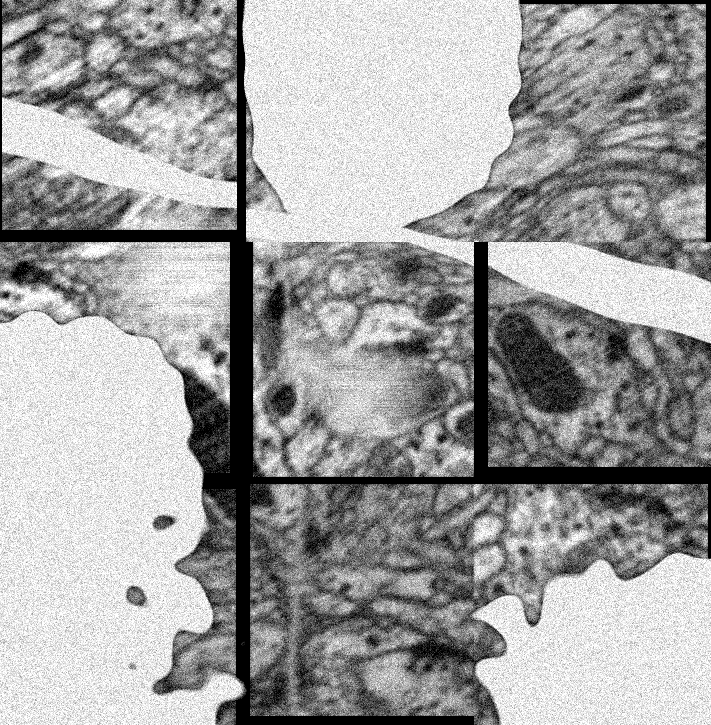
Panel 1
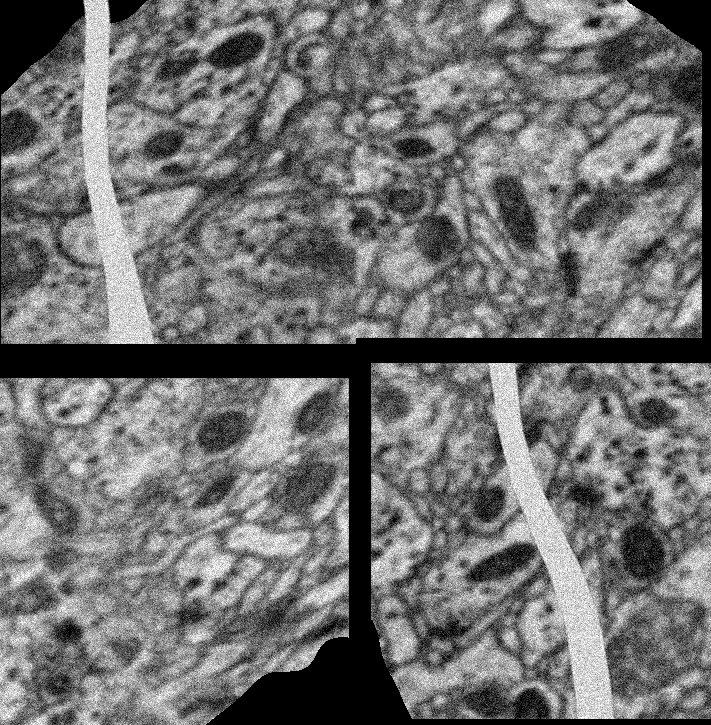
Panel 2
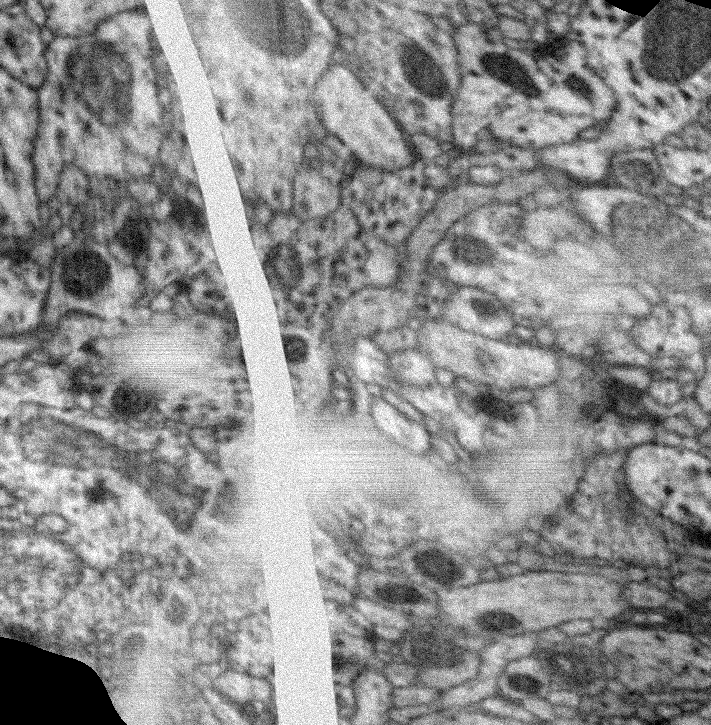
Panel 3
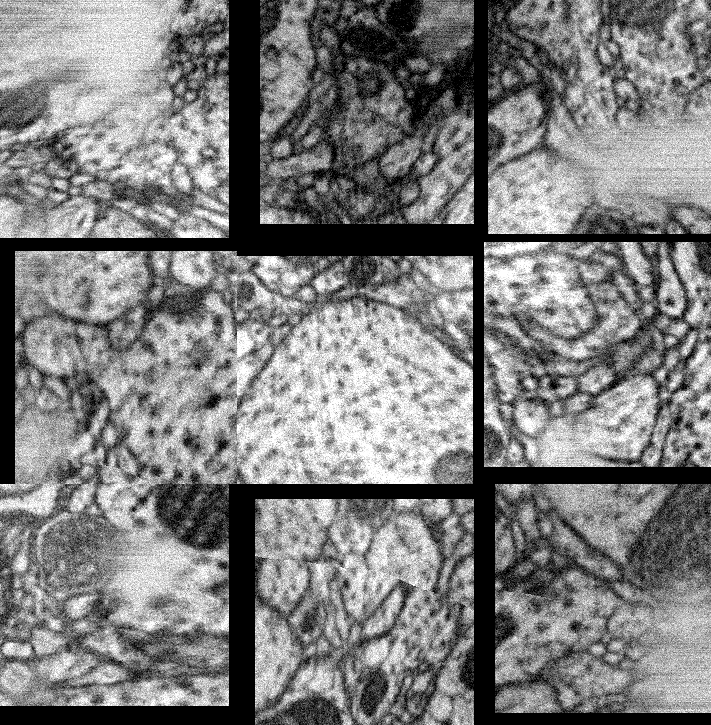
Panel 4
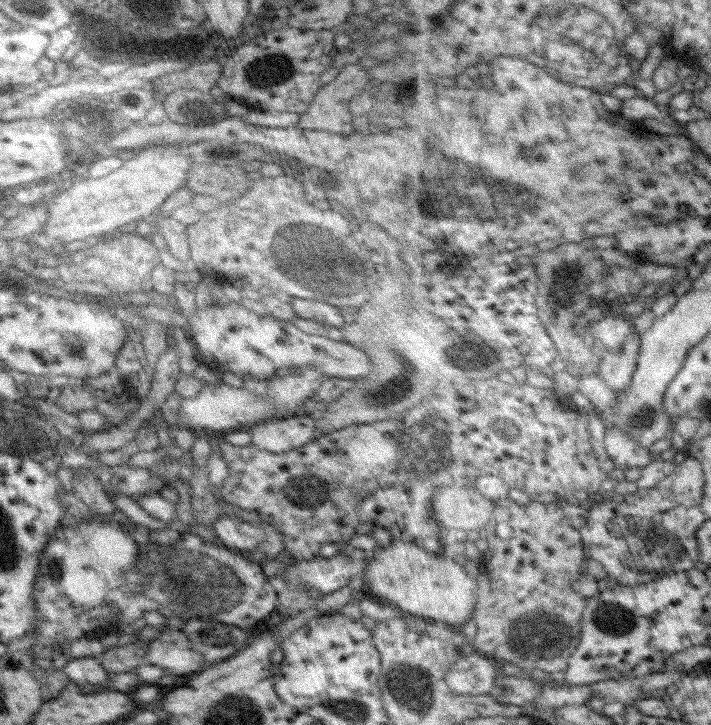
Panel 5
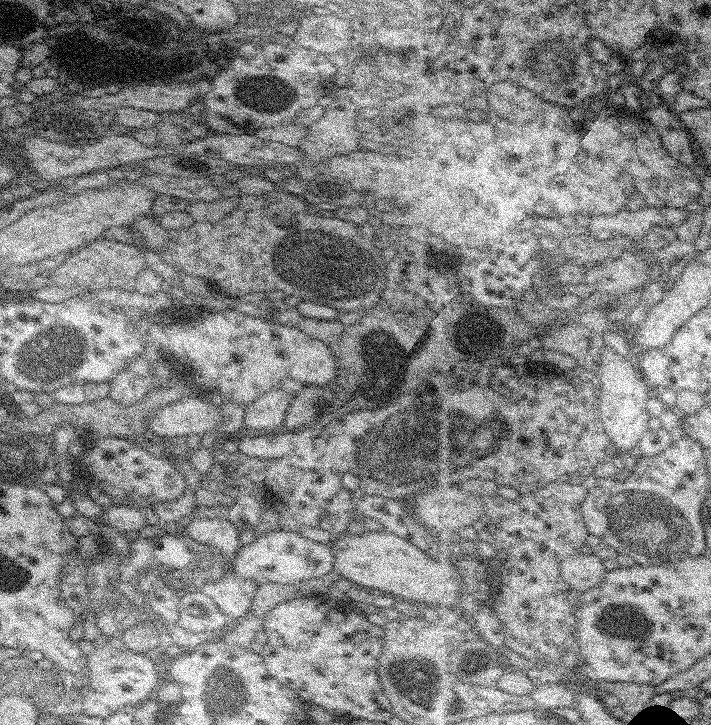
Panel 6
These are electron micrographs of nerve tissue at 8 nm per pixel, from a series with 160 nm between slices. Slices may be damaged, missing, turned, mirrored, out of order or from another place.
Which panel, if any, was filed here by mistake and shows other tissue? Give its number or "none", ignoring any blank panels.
4

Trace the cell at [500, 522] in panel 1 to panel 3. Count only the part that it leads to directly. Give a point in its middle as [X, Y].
[606, 297]

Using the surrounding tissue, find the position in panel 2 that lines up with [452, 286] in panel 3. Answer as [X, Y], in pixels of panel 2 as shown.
[371, 212]

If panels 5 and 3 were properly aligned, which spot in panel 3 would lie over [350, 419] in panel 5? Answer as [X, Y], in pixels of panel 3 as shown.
[398, 302]

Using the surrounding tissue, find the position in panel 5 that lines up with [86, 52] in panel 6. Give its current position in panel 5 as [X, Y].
[108, 38]

